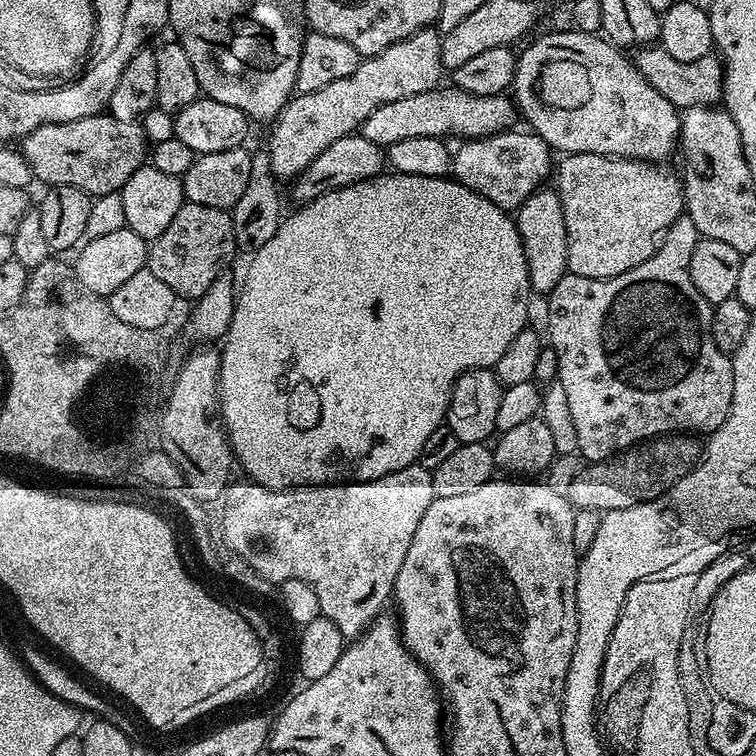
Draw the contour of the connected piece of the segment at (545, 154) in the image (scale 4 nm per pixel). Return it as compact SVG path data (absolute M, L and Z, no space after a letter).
M505 130L479 140L464 140L461 148L452 152L451 175L456 181L474 190L474 194L482 194L482 198L490 198L494 206L509 214L524 205L530 194L547 181L544 180L547 176L549 179L554 168L553 149L542 137L531 130L516 131Z

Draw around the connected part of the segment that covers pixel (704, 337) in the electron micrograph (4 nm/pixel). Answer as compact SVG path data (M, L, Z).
M687 214L680 216L670 226L670 230L664 235L664 240L660 244L659 250L650 258L646 258L646 262L642 262L638 266L634 266L634 270L626 270L626 274L618 274L609 280L599 280L598 278L582 278L578 274L569 272L567 276L562 278L562 282L558 282L558 286L554 286L554 290L550 290L546 294L548 300L548 336L546 332L547 343L558 354L558 382L562 386L562 390L566 390L566 402L570 402L570 410L574 414L574 422L578 430L578 452L579 455L585 456L585 461L595 462L597 460L610 460L618 452L632 447L634 444L643 444L645 440L653 439L657 436L667 436L669 434L711 434L717 432L722 426L722 422L726 422L726 418L730 415L731 398L734 395L734 370L732 369L731 355L722 350L718 350L718 342L714 342L714 334L712 333L712 313L714 305L710 303L705 296L698 290L698 286L694 286L694 278L690 278L690 258L694 258L694 250L696 243L701 240L698 226L694 226L694 218L690 218Z

